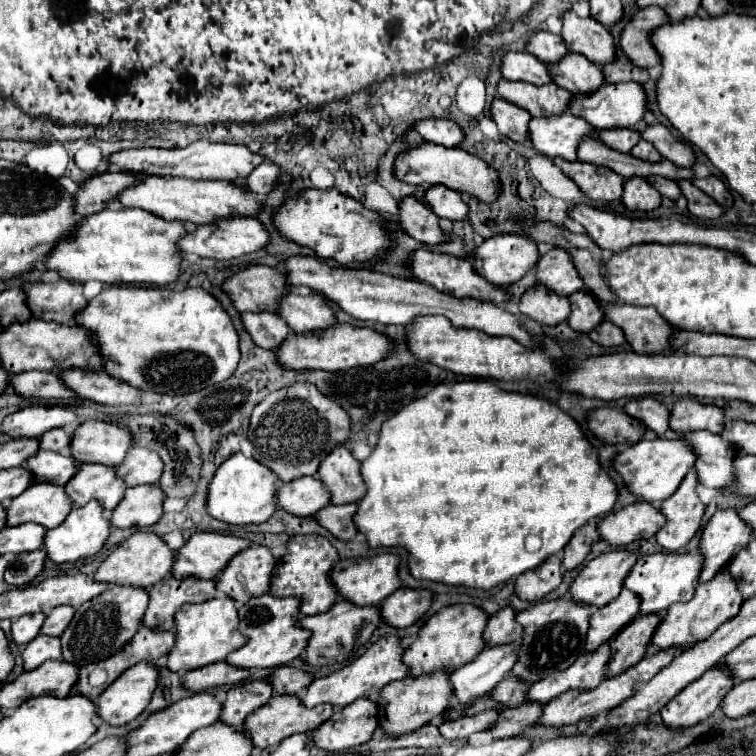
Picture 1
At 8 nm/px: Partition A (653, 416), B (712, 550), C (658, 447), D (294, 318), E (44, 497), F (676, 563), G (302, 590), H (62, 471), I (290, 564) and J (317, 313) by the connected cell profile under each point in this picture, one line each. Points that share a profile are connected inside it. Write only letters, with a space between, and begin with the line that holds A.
A
B
C
D J
E
F
G I
H

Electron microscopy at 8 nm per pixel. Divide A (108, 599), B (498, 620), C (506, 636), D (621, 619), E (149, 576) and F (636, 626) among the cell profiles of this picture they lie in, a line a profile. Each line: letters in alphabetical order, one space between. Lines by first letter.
A
B C
D
E
F

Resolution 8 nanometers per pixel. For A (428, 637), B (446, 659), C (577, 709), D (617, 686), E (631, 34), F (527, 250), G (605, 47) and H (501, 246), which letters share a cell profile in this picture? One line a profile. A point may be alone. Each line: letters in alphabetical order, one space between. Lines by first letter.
A B
C D
E
F H
G

